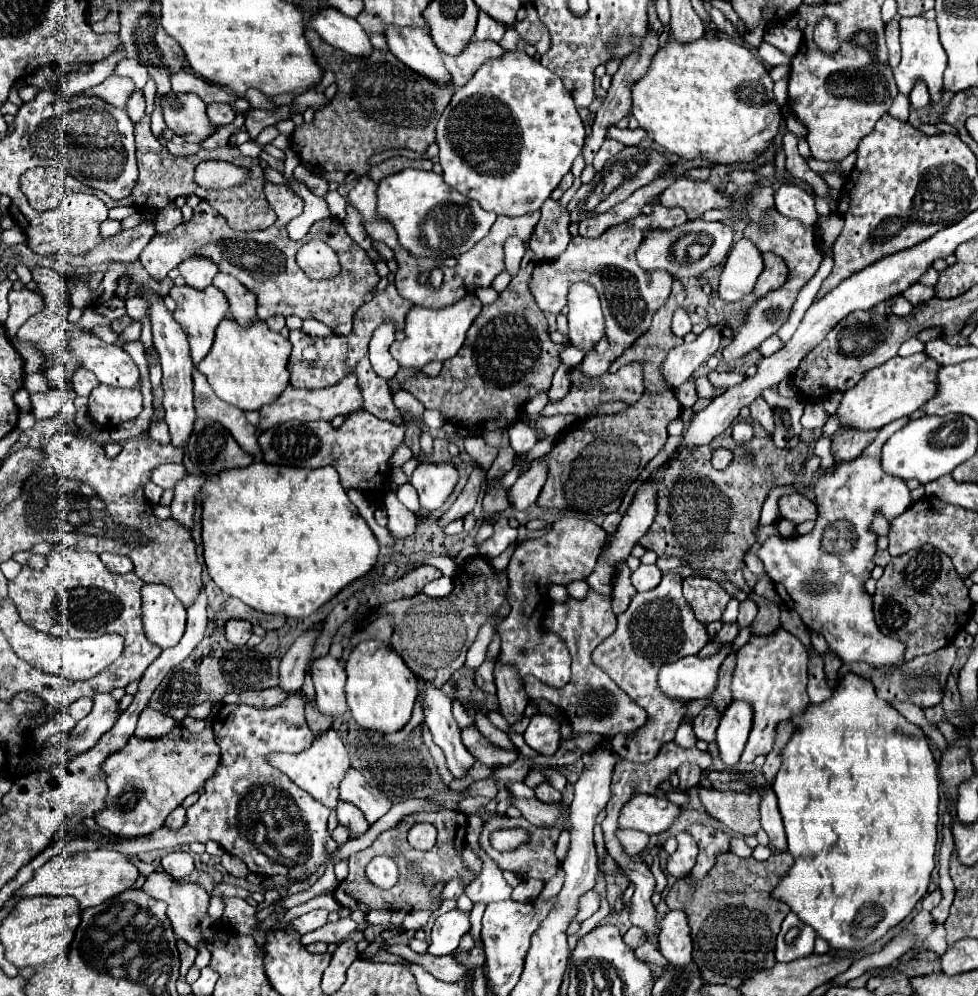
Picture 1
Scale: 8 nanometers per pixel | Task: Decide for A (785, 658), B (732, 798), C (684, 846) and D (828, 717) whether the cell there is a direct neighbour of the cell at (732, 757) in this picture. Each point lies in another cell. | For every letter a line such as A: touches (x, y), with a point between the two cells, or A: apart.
A: touches (750, 726)
B: apart
C: apart
D: apart

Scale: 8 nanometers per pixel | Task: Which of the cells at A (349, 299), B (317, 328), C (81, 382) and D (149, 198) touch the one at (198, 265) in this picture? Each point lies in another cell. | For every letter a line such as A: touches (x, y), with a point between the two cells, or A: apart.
A: touches (200, 256)
B: apart
C: apart
D: apart

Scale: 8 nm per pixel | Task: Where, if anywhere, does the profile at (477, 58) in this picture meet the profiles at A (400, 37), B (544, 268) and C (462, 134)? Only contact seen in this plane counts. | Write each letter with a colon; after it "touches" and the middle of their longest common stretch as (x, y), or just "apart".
A: touches (447, 70)
B: apart
C: touches (477, 70)

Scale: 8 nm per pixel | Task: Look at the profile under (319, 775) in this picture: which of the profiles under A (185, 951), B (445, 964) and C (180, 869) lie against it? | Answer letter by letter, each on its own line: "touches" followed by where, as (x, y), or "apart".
A: apart
B: apart
C: apart

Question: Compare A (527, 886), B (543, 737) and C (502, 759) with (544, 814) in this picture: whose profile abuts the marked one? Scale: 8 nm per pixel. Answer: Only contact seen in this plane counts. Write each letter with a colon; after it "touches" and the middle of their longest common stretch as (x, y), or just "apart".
A: apart
B: apart
C: apart

